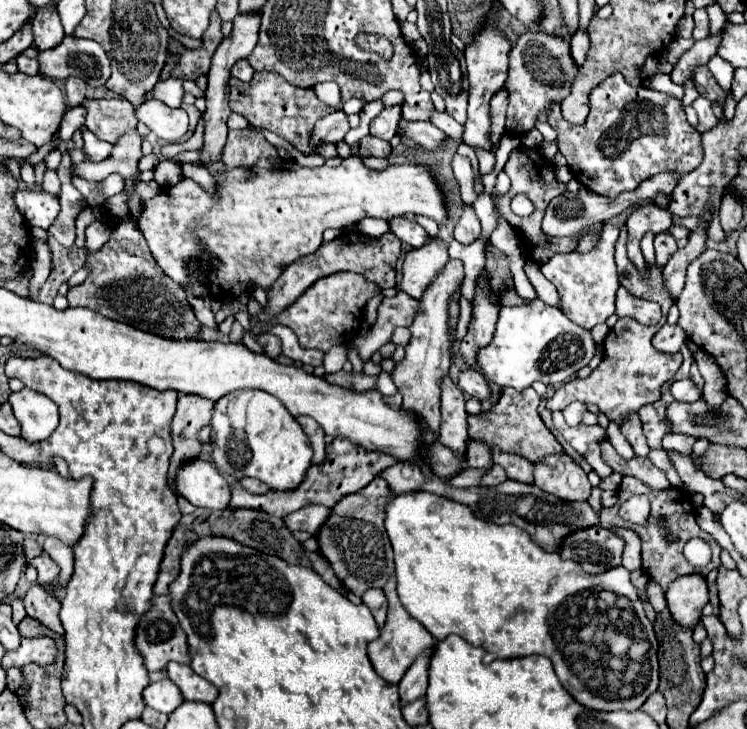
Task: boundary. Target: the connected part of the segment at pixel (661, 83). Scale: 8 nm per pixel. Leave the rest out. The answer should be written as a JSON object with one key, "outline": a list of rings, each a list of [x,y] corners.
{"outline":[[[656,74],[651,78],[643,81],[643,86],[654,91],[663,92],[682,99],[684,96],[684,88],[681,85],[672,82],[668,74]]]}

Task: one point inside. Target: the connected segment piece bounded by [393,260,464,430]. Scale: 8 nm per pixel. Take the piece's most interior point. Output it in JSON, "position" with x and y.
{"position":[418,377]}

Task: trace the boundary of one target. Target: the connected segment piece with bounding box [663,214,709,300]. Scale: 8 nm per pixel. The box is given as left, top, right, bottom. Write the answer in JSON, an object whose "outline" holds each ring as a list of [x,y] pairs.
{"outline":[[[709,214],[701,216],[703,220],[703,228],[697,228],[691,236],[689,236],[689,244],[681,250],[677,250],[669,262],[663,266],[663,284],[669,292],[669,296],[673,300],[679,298],[679,294],[683,292],[683,284],[685,284],[685,270],[687,266],[705,250],[705,240],[707,240],[707,220]]]}

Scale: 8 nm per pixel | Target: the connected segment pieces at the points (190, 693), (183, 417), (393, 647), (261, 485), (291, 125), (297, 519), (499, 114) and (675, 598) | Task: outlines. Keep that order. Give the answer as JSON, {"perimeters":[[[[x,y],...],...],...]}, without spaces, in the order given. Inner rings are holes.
{"perimeters":[[[[169,662],[167,674],[169,674],[169,680],[179,686],[185,700],[199,700],[199,702],[211,704],[217,698],[217,688],[209,684],[205,678],[201,678],[199,674],[195,674],[187,664]]],[[[181,394],[177,402],[177,412],[171,426],[173,446],[175,452],[171,456],[169,466],[169,484],[173,488],[173,468],[181,464],[181,460],[189,460],[189,456],[197,456],[201,450],[201,442],[197,440],[197,432],[201,426],[209,424],[209,412],[213,408],[213,400],[195,396],[195,394]]],[[[391,578],[389,584],[385,586],[385,596],[389,600],[387,622],[381,628],[381,636],[369,644],[369,658],[373,662],[375,672],[383,680],[397,684],[403,678],[403,674],[409,670],[409,666],[415,662],[415,658],[435,644],[435,638],[431,636],[429,630],[423,628],[421,622],[417,622],[413,616],[409,616],[409,612],[401,606],[401,600],[399,600],[397,590],[395,590],[395,578]]],[[[247,478],[247,480],[243,480],[241,484],[243,484],[243,488],[247,488],[247,490],[253,492],[253,494],[265,494],[265,492],[269,490],[269,486],[267,486],[265,482],[253,480],[253,478]]],[[[255,74],[249,84],[245,84],[237,78],[231,78],[229,88],[231,88],[231,110],[245,116],[251,126],[267,128],[267,130],[279,134],[301,154],[307,154],[307,156],[319,154],[325,160],[337,156],[337,146],[331,142],[323,142],[319,146],[311,144],[311,134],[313,134],[315,122],[331,112],[329,106],[325,106],[323,102],[317,100],[317,96],[313,94],[311,88],[297,88],[277,74]]],[[[309,504],[307,508],[301,508],[297,512],[291,512],[283,518],[285,526],[295,532],[295,530],[305,530],[309,534],[315,534],[317,528],[325,522],[325,516],[329,516],[329,508],[321,508],[321,506],[313,506]]],[[[499,88],[491,98],[491,120],[493,120],[493,146],[505,132],[505,110],[507,110],[507,88]]],[[[681,576],[667,588],[665,598],[673,620],[683,628],[695,630],[701,610],[709,604],[707,582],[703,576]]]]}

